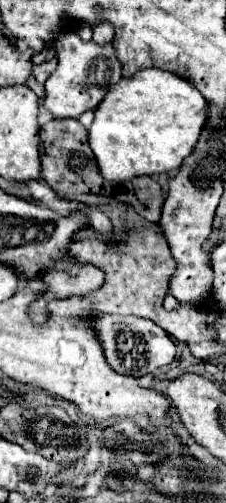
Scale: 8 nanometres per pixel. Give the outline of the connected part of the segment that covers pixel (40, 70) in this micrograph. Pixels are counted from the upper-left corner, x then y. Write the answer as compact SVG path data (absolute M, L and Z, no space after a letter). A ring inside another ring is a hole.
M50 59L50 61L42 63L42 65L34 65L34 71L32 71L34 79L36 79L38 83L44 83L44 81L52 75L52 71L56 69L56 65L58 65L58 61L56 61L56 59Z

